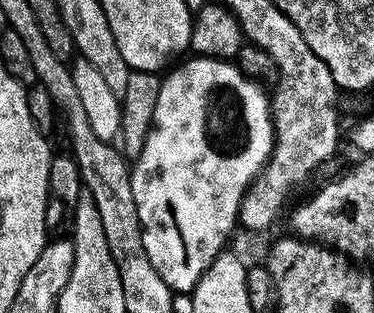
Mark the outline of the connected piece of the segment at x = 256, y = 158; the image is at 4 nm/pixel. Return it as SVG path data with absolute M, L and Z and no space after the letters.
M201 56L191 59L185 59L183 63L173 67L163 77L160 93L158 94L158 110L154 114L154 122L152 123L152 133L149 134L146 146L142 150L139 160L135 161L134 171L131 173L134 202L138 206L138 218L142 226L142 242L146 246L146 254L150 258L150 262L154 262L154 270L158 270L158 274L162 274L166 286L170 286L173 293L176 294L180 294L180 292L185 292L185 294L195 292L196 287L202 282L202 278L210 270L210 266L214 266L216 259L224 255L229 247L228 239L231 238L232 231L235 228L237 230L240 224L240 208L243 206L244 196L247 195L255 180L263 174L263 170L271 161L278 143L274 104L270 96L264 93L264 88L258 81L251 80L236 65L236 62L228 58Z

